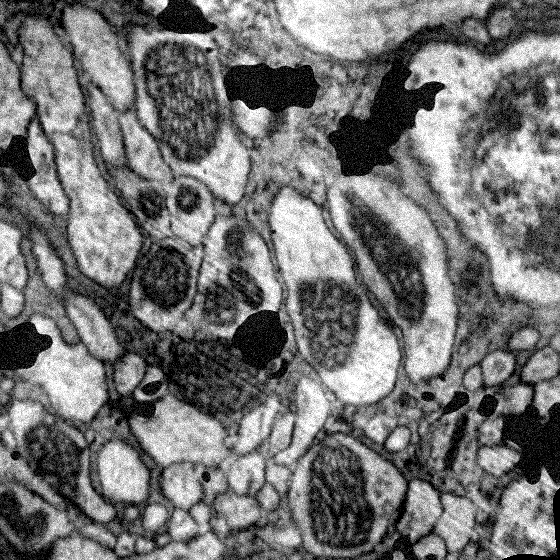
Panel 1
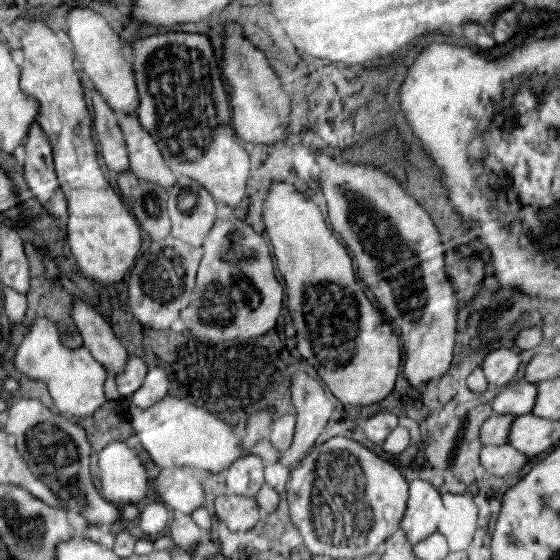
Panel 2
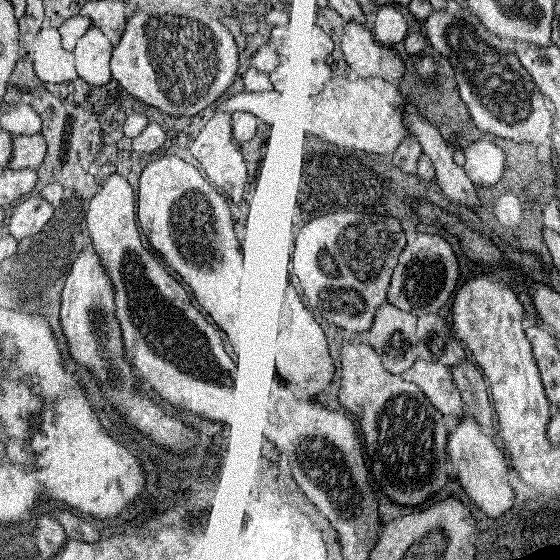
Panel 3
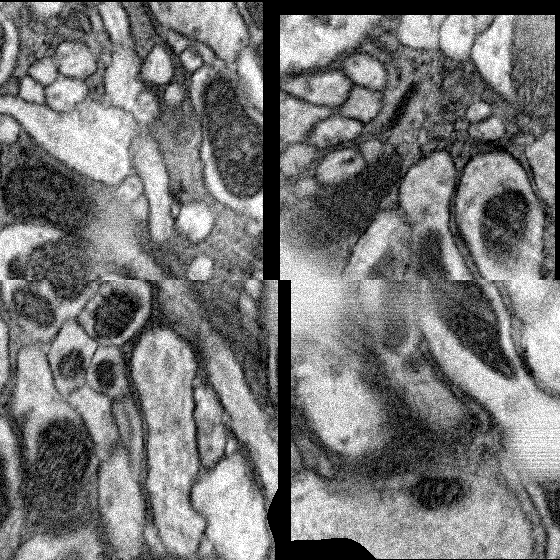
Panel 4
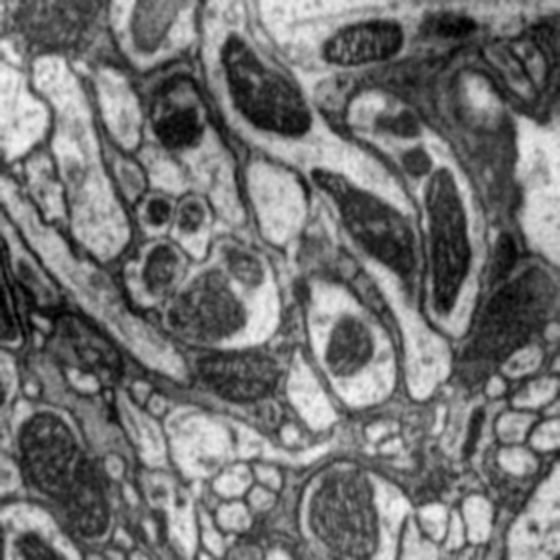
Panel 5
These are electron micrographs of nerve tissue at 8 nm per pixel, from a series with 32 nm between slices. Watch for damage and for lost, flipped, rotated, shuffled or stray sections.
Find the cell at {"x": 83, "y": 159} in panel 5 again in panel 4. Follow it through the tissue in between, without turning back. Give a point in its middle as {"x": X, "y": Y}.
{"x": 162, "y": 366}

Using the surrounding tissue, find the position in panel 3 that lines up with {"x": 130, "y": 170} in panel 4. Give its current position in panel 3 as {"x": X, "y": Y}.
{"x": 399, "y": 132}

